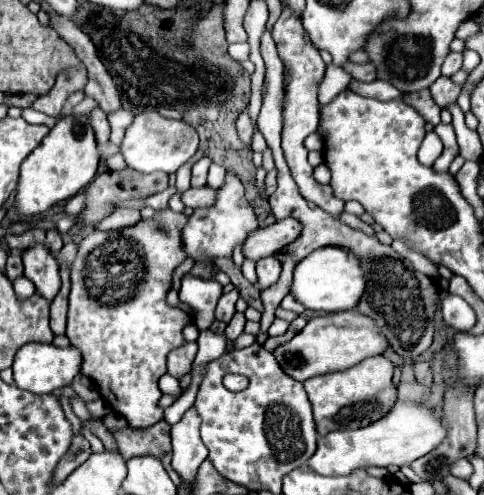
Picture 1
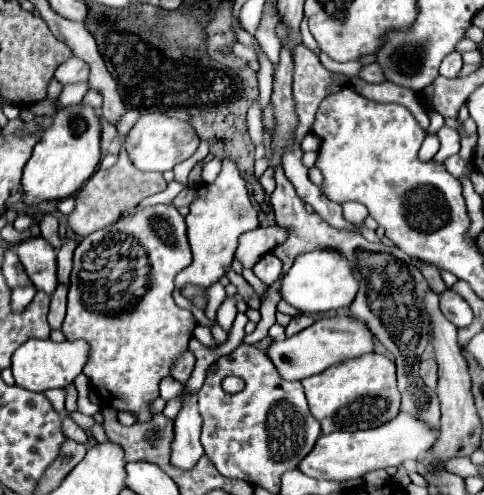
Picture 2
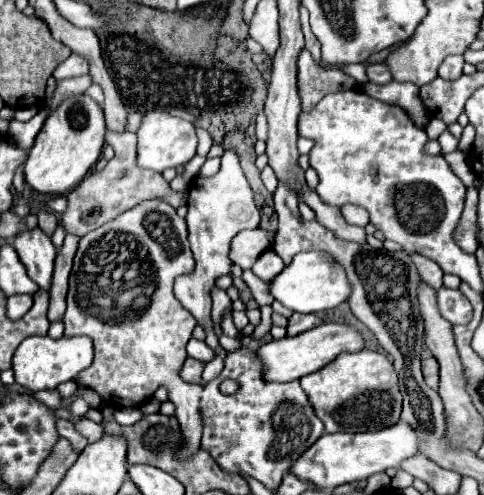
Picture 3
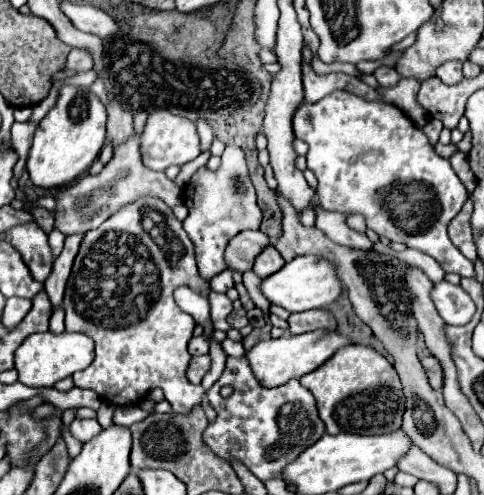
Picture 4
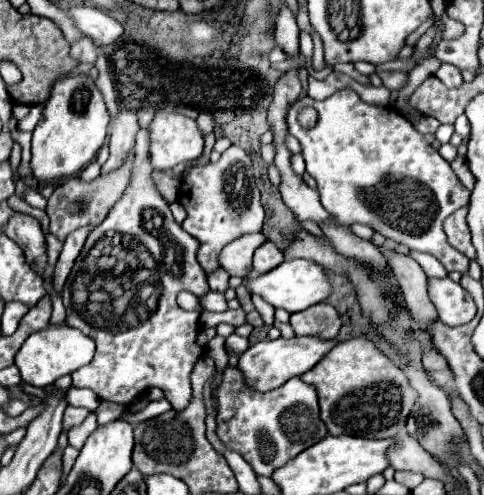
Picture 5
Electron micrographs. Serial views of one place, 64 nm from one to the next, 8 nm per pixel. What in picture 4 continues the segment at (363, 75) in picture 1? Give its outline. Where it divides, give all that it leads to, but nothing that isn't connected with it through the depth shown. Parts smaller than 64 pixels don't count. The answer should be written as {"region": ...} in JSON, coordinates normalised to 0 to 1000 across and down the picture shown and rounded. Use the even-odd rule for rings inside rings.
{"region":[[[785,133],[773,145],[773,154],[789,178],[806,178],[806,174],[818,174],[818,166],[826,166],[826,149],[806,133]]]}

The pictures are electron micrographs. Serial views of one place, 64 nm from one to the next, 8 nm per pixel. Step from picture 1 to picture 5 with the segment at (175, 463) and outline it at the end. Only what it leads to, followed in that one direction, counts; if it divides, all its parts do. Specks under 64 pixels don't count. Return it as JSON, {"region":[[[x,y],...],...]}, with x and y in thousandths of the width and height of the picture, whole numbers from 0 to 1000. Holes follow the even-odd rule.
{"region":[[[293,259],[281,271],[273,364],[256,384],[256,396],[231,416],[231,428],[223,428],[219,444],[186,469],[128,586],[140,659],[161,663],[174,679],[198,691],[190,731],[149,752],[149,780],[186,784],[207,808],[231,808],[256,820],[293,800],[306,784],[326,780],[339,788],[339,800],[360,828],[380,828],[397,800],[393,756],[421,707],[405,695],[413,630],[376,626],[364,614],[364,598],[376,586],[417,598],[430,590],[430,570],[426,549],[405,525],[413,489],[401,477],[388,477],[388,469],[360,444],[347,408],[322,388],[322,372],[314,372],[314,347],[318,339],[306,331],[306,259]]]}

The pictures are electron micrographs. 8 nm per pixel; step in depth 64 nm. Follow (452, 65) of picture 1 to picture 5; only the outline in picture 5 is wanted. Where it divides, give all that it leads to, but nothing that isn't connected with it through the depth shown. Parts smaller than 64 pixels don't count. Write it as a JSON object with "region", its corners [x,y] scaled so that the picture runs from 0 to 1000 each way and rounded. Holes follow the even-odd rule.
{"region":[[[913,129],[909,141],[901,145],[901,158],[905,158],[917,174],[926,174],[926,178],[946,178],[946,174],[955,170],[955,149],[950,149],[950,141],[946,141],[942,133],[934,133],[934,129]]]}

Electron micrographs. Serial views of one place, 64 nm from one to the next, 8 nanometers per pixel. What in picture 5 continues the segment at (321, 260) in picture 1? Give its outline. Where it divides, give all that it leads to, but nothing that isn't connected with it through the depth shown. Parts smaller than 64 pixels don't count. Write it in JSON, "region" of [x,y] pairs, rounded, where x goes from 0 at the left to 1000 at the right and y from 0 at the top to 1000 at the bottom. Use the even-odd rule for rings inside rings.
{"region":[[[632,521],[587,525],[579,537],[562,541],[550,554],[533,554],[533,558],[517,554],[512,562],[504,562],[504,578],[512,582],[517,594],[545,602],[566,622],[587,622],[599,634],[632,626],[645,614],[669,610],[682,598],[682,570],[678,570],[678,558],[669,554],[665,537],[653,533],[649,525],[632,525]]]}

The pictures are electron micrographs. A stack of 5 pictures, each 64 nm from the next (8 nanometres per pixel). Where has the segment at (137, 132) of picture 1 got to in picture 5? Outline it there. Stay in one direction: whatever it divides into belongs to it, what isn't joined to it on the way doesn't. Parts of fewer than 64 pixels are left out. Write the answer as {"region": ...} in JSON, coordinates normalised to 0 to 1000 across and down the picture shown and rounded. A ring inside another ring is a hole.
{"region":[[[331,222],[310,251],[310,323],[318,343],[355,343],[380,323],[413,319],[421,271],[405,242]]]}

